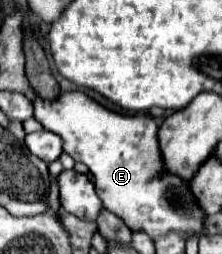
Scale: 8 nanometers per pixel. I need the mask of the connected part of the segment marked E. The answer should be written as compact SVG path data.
M81 90L63 92L53 100L35 96L33 110L35 110L35 118L43 124L45 130L55 132L57 136L63 138L63 152L71 154L75 158L75 162L83 162L89 168L103 206L107 210L115 212L131 230L145 230L151 238L155 238L155 236L163 236L171 230L189 234L189 232L197 232L203 228L205 214L195 204L189 184L183 182L181 178L165 172L163 158L159 152L159 142L157 142L159 128L151 116L147 116L147 114L131 116L131 114L111 112Z

